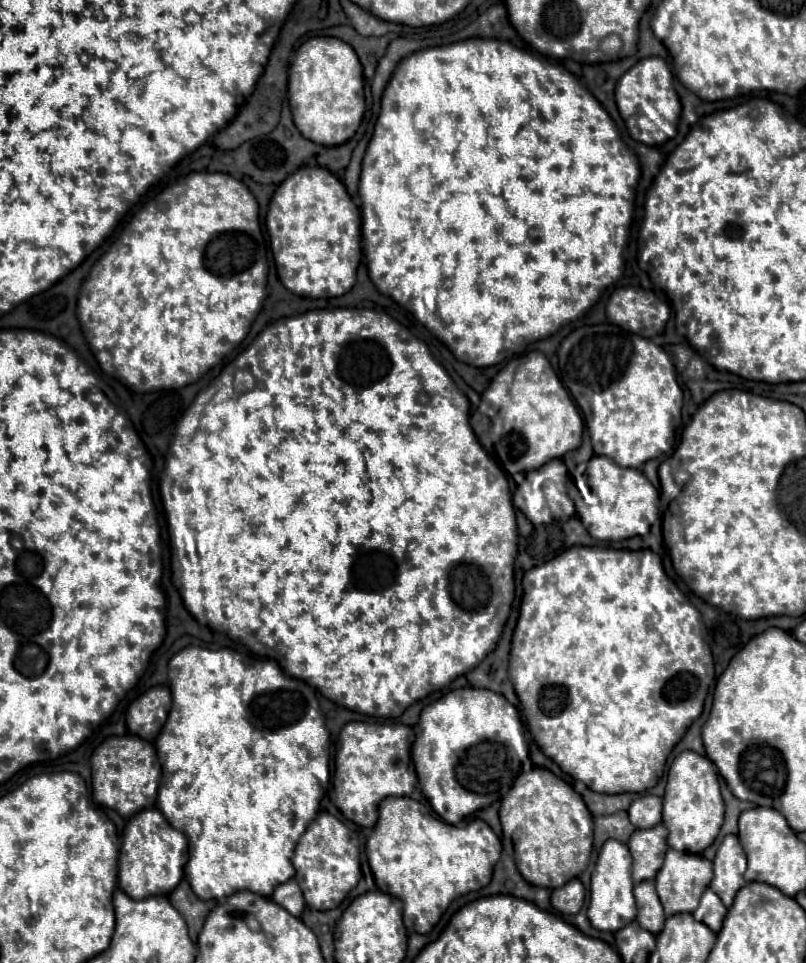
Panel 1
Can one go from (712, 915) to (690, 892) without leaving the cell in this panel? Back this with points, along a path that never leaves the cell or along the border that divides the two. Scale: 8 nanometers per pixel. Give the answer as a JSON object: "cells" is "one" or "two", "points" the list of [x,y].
{"cells":"two","points":[[692,914],[695,911],[695,908],[698,908],[699,900],[701,899],[703,892],[707,888],[709,888]]}

